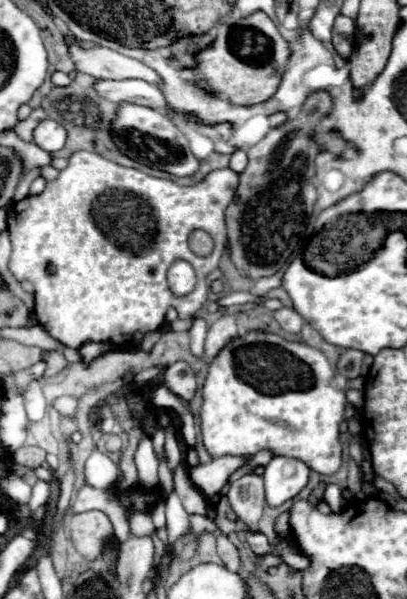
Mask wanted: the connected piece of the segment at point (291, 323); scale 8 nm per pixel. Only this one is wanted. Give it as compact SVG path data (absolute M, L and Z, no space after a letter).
M280 307L274 311L274 319L278 321L278 325L288 331L288 333L300 333L300 327L304 323L304 319L294 311L294 309L288 309L288 307Z

